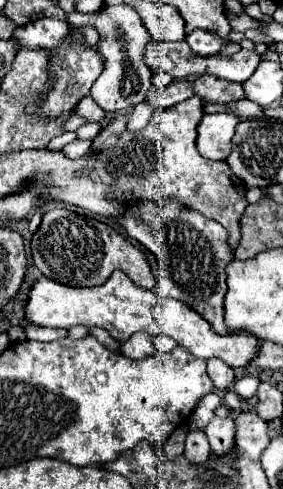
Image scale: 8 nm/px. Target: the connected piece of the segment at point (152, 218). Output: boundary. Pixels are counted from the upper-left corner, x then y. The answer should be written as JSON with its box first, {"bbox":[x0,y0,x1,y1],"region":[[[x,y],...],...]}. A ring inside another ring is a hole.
{"bbox":[120,199,234,333],"region":[[[168,199],[164,205],[148,201],[128,203],[128,207],[124,207],[124,213],[120,215],[120,225],[132,239],[148,247],[176,281],[158,283],[154,291],[160,297],[180,299],[190,309],[200,313],[216,333],[232,333],[224,325],[222,307],[226,295],[226,267],[234,259],[234,251],[232,247],[228,247],[228,231],[220,223],[184,207],[182,203],[176,203],[176,199]]]}

